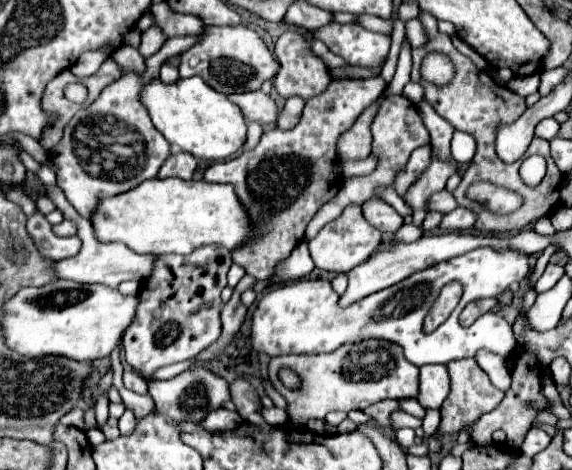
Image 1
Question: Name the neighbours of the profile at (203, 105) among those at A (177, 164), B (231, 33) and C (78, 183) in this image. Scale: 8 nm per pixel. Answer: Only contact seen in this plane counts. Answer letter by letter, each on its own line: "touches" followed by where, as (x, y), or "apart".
A: touches (189, 153)
B: touches (205, 83)
C: touches (151, 118)

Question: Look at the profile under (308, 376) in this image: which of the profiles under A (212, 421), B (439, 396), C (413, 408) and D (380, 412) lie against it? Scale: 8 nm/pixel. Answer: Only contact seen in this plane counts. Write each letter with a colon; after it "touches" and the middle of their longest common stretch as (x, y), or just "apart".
A: apart
B: touches (418, 382)
C: touches (407, 398)
D: touches (381, 399)

